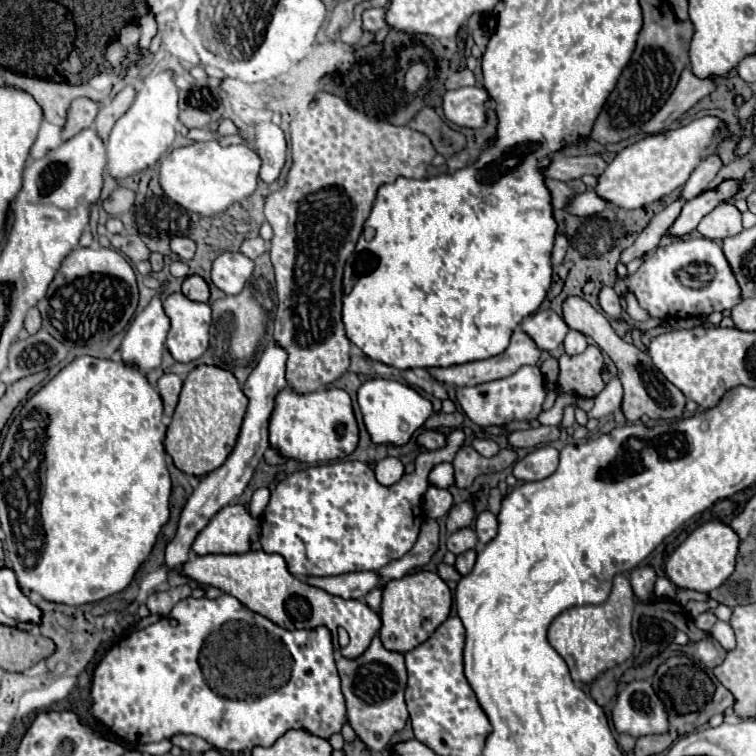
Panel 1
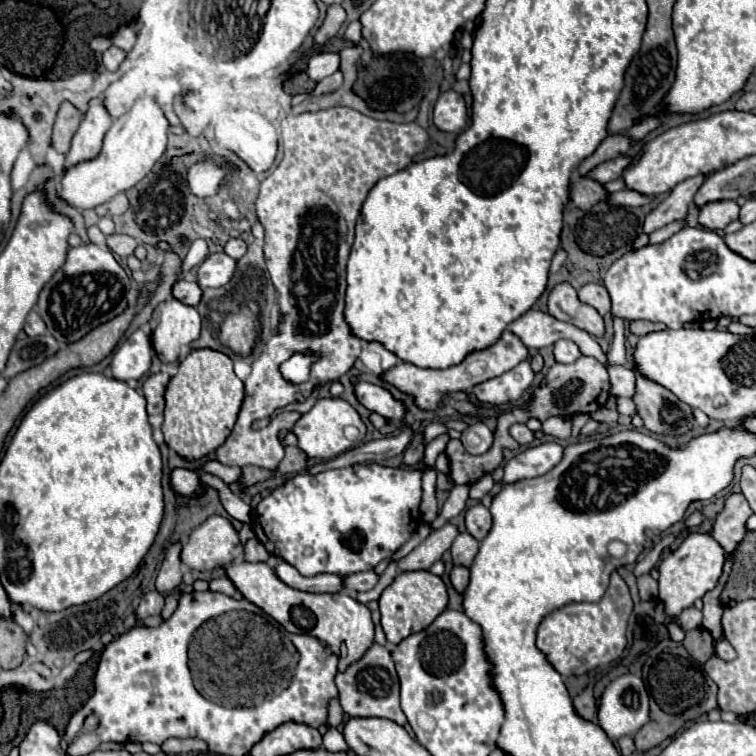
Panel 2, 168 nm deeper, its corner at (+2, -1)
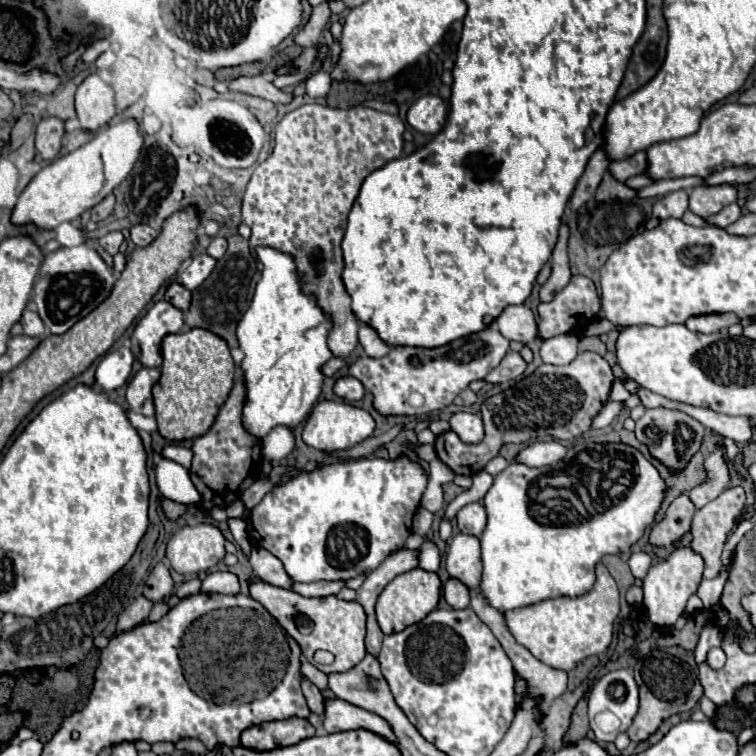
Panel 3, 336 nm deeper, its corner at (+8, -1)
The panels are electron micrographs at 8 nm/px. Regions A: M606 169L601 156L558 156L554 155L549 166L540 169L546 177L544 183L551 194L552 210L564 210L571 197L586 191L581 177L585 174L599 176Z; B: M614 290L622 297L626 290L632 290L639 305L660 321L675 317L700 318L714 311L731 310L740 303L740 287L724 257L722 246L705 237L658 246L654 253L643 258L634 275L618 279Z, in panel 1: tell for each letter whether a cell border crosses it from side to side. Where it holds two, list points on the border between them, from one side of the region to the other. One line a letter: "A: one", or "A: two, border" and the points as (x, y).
A: two, border (580, 178), (568, 181), (552, 178), (546, 179)
B: one

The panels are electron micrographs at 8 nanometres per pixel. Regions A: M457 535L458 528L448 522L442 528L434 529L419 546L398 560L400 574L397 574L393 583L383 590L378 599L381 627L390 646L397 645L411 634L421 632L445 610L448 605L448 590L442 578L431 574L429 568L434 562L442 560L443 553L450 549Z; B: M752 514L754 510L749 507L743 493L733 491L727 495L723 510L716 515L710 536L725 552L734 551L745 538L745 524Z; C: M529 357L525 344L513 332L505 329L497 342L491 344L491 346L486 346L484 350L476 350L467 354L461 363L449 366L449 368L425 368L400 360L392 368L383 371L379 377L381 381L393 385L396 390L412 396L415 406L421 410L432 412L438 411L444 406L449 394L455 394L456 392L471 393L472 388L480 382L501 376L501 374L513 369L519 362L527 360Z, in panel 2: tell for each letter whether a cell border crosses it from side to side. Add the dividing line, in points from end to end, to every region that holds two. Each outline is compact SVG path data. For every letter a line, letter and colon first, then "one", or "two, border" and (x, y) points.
A: two, border (428, 571), (418, 569), (402, 571), (400, 573)
B: one
C: one

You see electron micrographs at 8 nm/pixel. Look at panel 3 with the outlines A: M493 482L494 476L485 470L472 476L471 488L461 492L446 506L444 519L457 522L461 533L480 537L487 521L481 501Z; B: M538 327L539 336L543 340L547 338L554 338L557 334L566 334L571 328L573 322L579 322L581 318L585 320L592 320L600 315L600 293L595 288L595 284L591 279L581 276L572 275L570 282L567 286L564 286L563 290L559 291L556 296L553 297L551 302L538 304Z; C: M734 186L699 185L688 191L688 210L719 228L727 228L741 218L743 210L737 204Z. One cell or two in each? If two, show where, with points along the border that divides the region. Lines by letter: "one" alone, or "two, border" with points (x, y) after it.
A: two, border (480, 502), (473, 501), (467, 503), (455, 515), (455, 520)
B: one
C: two, border (735, 202), (725, 205), (713, 215), (705, 218)

